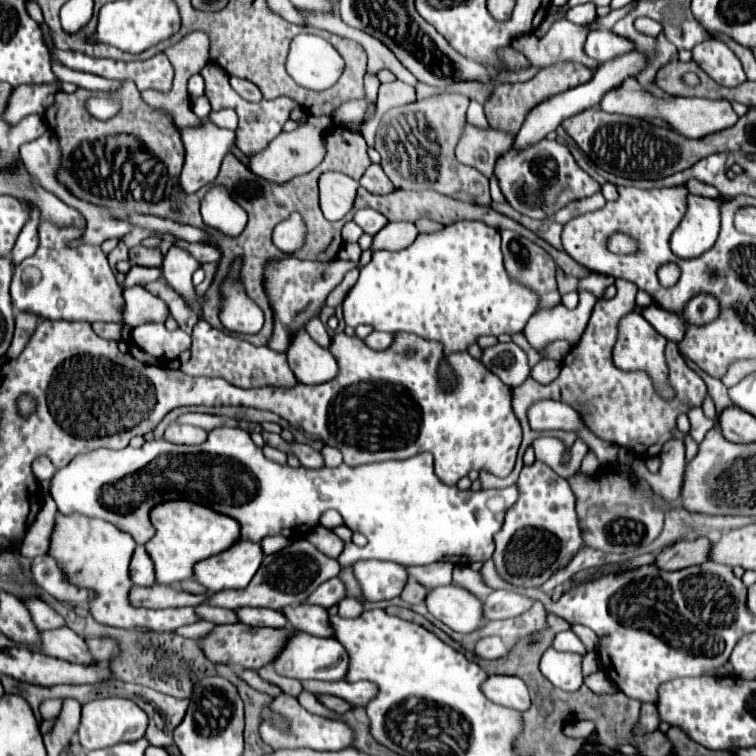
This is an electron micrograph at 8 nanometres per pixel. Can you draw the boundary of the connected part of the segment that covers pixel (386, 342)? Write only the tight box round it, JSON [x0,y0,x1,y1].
[364,332,392,350]

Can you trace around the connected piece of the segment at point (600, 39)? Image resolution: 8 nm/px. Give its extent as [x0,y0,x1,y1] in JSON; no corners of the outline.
[584,30,634,62]

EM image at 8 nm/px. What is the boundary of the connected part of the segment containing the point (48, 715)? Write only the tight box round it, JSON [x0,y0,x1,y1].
[40,699,62,720]

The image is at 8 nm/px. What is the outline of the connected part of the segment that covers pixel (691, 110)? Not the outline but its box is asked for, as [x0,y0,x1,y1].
[600,80,738,138]

